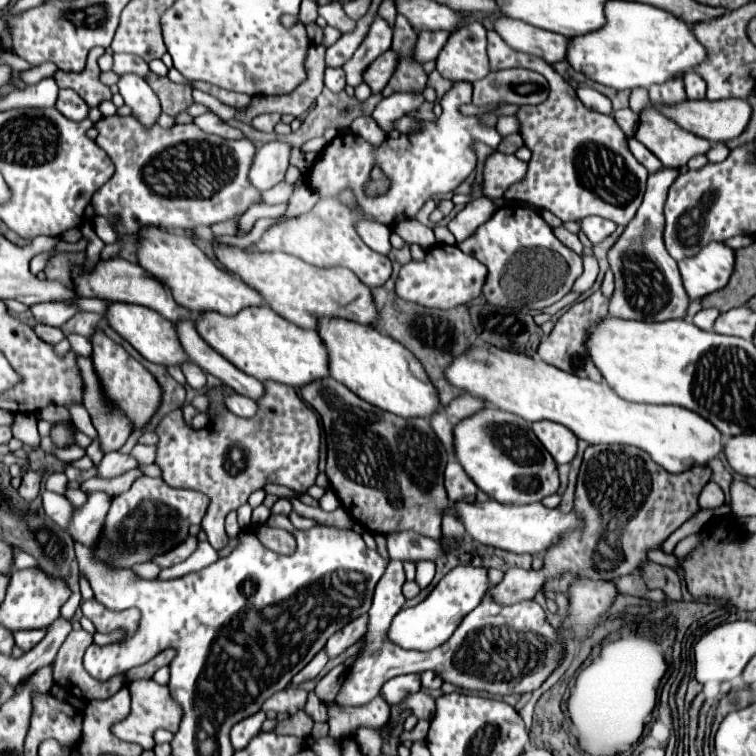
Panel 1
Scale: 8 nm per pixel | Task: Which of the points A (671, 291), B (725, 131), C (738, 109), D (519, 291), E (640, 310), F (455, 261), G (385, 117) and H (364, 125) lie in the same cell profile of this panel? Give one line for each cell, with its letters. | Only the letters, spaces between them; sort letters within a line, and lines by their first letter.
A E
B C
D
F
G
H

